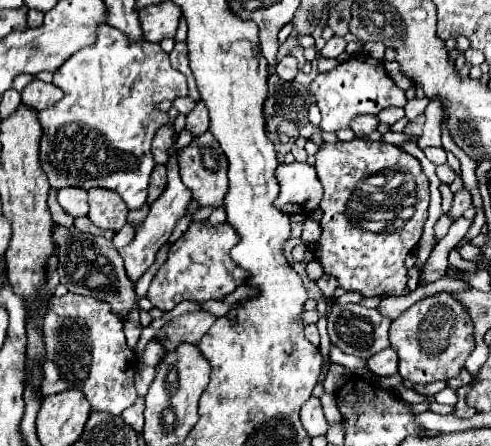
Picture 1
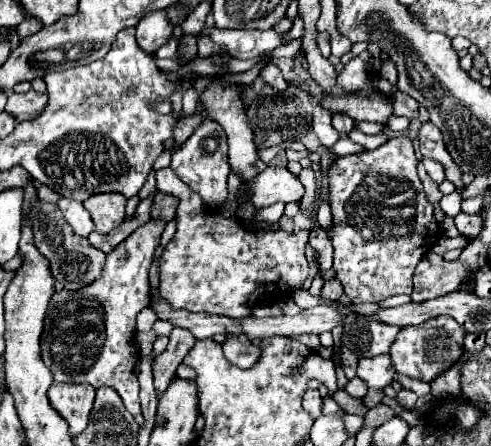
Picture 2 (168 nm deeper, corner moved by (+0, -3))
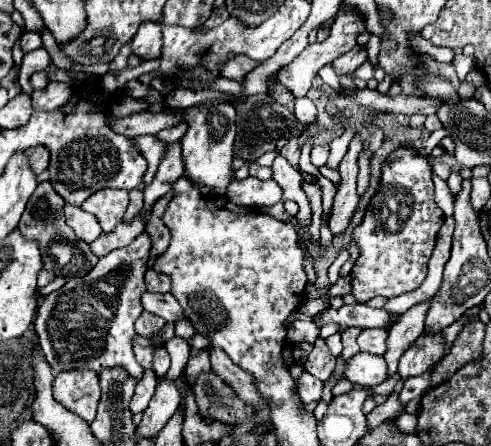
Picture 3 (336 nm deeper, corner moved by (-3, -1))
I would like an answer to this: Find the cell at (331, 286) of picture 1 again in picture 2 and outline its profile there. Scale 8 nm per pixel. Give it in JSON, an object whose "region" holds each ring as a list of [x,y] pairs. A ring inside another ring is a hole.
{"region":[[[333,278],[333,280],[329,280],[329,282],[325,282],[325,286],[323,286],[323,290],[321,290],[321,298],[323,300],[339,300],[343,296],[343,286],[341,286],[341,282],[337,280],[337,278]]]}

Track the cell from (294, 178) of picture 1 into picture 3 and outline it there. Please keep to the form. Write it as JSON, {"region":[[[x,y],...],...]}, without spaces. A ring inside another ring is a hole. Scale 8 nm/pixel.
{"region":[[[248,176],[246,180],[232,180],[226,192],[228,200],[238,206],[268,208],[282,200],[282,188],[276,180],[258,180]]]}

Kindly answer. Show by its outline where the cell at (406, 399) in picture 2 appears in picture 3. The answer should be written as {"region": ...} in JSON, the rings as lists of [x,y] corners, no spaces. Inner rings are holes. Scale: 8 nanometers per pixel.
{"region":[[[392,392],[384,404],[376,406],[376,408],[368,414],[368,424],[370,424],[370,428],[376,428],[376,426],[380,426],[380,424],[386,422],[386,420],[396,418],[400,412],[404,412],[404,408],[406,408],[406,406],[400,402],[398,394]]]}

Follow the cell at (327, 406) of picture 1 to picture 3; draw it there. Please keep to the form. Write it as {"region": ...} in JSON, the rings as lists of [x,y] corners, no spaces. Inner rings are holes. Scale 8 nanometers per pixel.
{"region":[[[318,338],[314,342],[314,348],[312,348],[306,364],[304,364],[304,370],[310,372],[312,376],[316,376],[318,380],[326,382],[330,378],[334,366],[336,366],[336,358],[328,352],[328,348],[324,346],[324,340]]]}

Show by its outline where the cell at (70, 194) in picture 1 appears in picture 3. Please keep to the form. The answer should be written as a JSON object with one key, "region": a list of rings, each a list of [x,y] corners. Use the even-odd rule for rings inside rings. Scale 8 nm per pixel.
{"region":[[[64,206],[64,216],[66,216],[66,224],[76,232],[76,236],[84,242],[94,242],[94,238],[102,232],[100,224],[96,222],[96,218],[88,212],[84,212],[82,208],[76,206]]]}

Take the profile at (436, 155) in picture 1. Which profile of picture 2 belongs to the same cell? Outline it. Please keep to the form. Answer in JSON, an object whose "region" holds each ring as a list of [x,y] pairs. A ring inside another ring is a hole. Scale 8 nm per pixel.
{"region":[[[423,158],[421,162],[423,162],[423,166],[425,166],[429,178],[431,178],[435,184],[441,184],[441,182],[445,180],[445,172],[443,172],[441,164],[437,164],[435,160],[429,160],[429,158]]]}

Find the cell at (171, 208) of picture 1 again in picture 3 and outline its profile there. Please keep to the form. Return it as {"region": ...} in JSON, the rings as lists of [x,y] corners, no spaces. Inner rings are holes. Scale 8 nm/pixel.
{"region":[[[142,232],[128,246],[100,258],[84,278],[72,278],[60,290],[48,294],[38,306],[34,328],[40,348],[56,374],[66,370],[94,370],[100,374],[106,368],[124,368],[140,382],[144,370],[134,358],[132,340],[136,338],[134,322],[144,312],[140,296],[146,292],[144,272],[150,244],[150,234]]]}

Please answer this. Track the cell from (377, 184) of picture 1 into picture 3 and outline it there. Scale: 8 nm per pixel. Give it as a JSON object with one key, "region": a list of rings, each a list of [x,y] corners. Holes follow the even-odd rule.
{"region":[[[414,144],[398,146],[382,164],[380,186],[364,212],[362,224],[352,232],[352,240],[360,250],[350,274],[352,296],[358,302],[366,302],[372,296],[394,298],[416,290],[428,274],[426,264],[432,256],[442,222],[444,214],[434,202],[430,162]]]}

